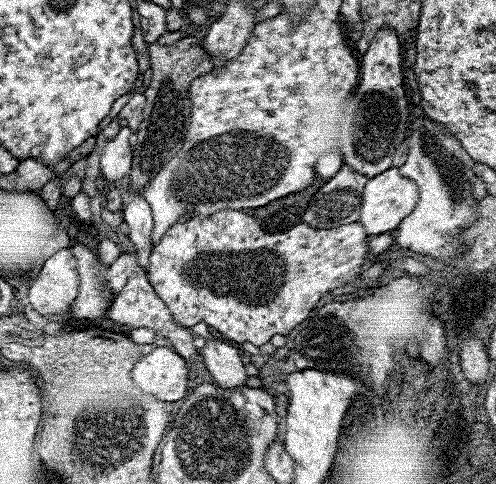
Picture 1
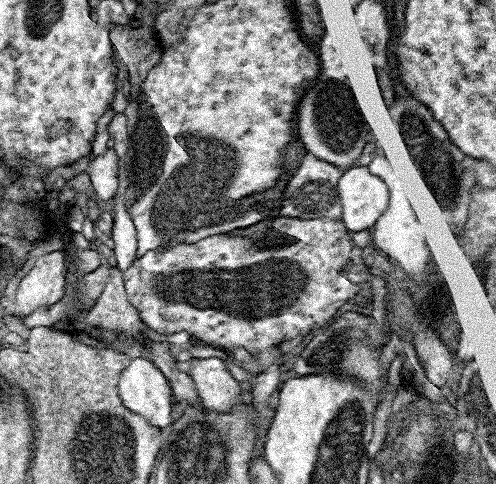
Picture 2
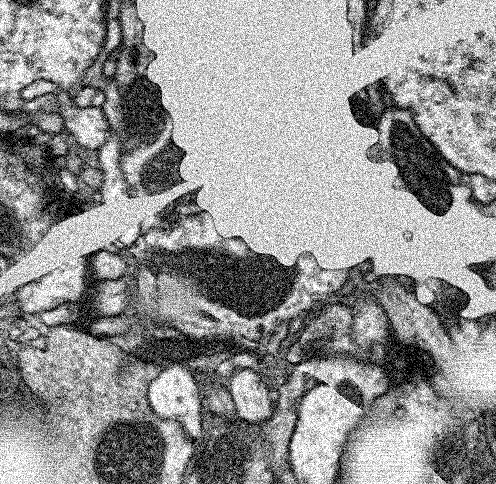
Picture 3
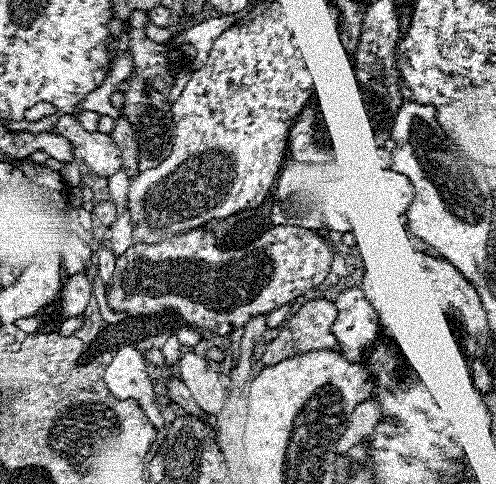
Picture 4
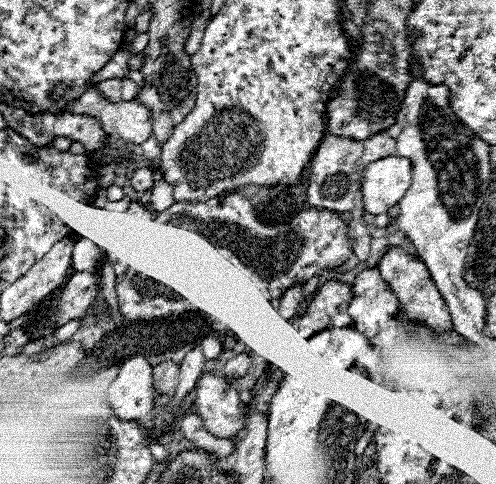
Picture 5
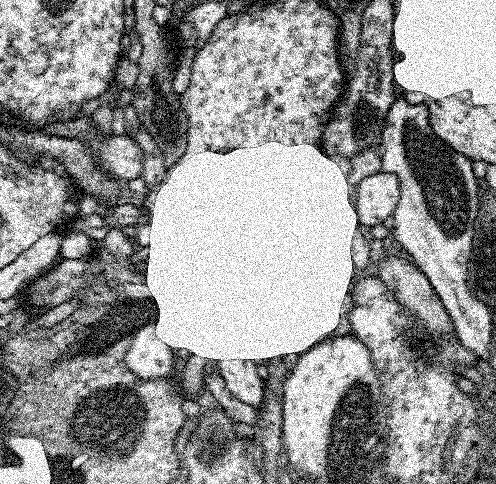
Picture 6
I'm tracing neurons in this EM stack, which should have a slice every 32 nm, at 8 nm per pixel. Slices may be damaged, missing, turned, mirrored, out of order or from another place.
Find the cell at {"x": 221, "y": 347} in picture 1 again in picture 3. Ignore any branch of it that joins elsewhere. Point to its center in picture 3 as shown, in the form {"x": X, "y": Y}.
{"x": 252, "y": 399}

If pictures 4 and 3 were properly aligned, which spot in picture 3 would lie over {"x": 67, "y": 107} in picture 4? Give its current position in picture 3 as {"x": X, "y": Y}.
{"x": 63, "y": 84}

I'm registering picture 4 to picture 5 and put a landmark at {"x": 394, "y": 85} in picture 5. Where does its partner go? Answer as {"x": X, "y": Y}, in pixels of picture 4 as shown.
{"x": 385, "y": 102}

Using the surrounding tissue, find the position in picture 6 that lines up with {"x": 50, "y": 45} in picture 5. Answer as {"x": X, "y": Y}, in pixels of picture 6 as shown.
{"x": 57, "y": 65}

